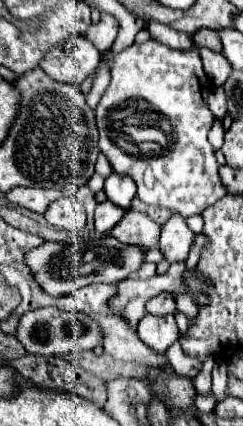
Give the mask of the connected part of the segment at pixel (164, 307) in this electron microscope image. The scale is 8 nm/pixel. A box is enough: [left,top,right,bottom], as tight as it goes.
[146,293,176,315]

